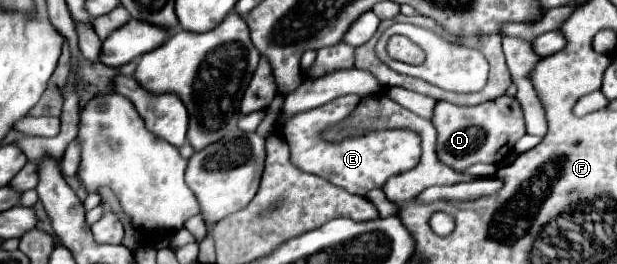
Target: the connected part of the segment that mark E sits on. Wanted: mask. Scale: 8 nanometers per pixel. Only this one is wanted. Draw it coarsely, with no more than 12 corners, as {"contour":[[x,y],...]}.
{"contour":[[362,97],[282,117],[290,161],[366,197],[420,161],[412,129],[326,141]]}

